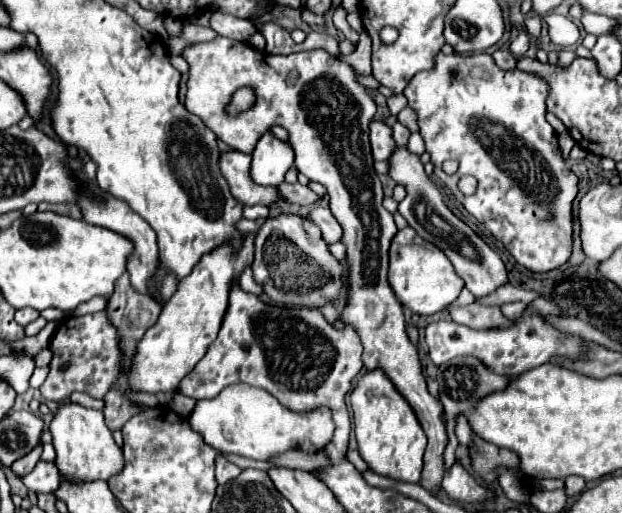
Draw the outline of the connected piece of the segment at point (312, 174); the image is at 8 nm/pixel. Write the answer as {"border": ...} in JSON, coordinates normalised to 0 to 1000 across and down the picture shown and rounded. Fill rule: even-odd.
{"border":[[[347,70],[338,82],[318,82],[302,86],[293,97],[296,117],[302,121],[302,179],[296,207],[305,222],[315,222],[322,234],[331,238],[338,253],[350,261],[350,269],[367,281],[370,288],[405,300],[412,277],[437,250],[453,246],[463,253],[466,285],[473,292],[473,320],[479,335],[486,335],[502,355],[514,355],[527,382],[531,382],[531,409],[537,425],[547,433],[553,456],[547,472],[556,480],[556,519],[559,519],[559,589],[550,600],[547,624],[572,643],[579,655],[579,667],[585,674],[582,706],[592,721],[617,721],[617,729],[630,741],[637,760],[653,776],[653,784],[662,791],[678,838],[688,850],[688,873],[682,885],[682,916],[675,932],[675,947],[688,955],[691,963],[701,963],[707,955],[707,940],[714,932],[714,873],[720,865],[717,830],[711,819],[714,795],[707,791],[704,776],[695,772],[685,756],[685,741],[678,733],[678,710],[672,702],[672,682],[659,667],[653,651],[653,628],[646,612],[643,589],[633,581],[630,561],[624,554],[624,483],[640,452],[630,417],[614,402],[614,359],[598,327],[598,296],[592,277],[592,238],[605,222],[605,203],[598,187],[592,187],[588,172],[582,172],[572,160],[572,148],[566,133],[553,121],[547,121],[540,109],[527,105],[524,97],[495,97],[495,101],[476,101],[476,105],[431,105],[421,97],[412,97],[399,90],[395,82],[379,82],[360,70]],[[402,168],[408,175],[408,203],[383,222],[367,222],[367,203],[373,195],[373,183],[389,172]]]}

